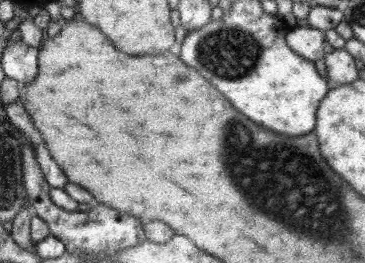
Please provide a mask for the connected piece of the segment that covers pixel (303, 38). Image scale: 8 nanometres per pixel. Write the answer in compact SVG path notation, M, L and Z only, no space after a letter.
M295 26L287 31L287 44L299 53L299 56L313 62L327 54L325 40L324 31L313 27Z

